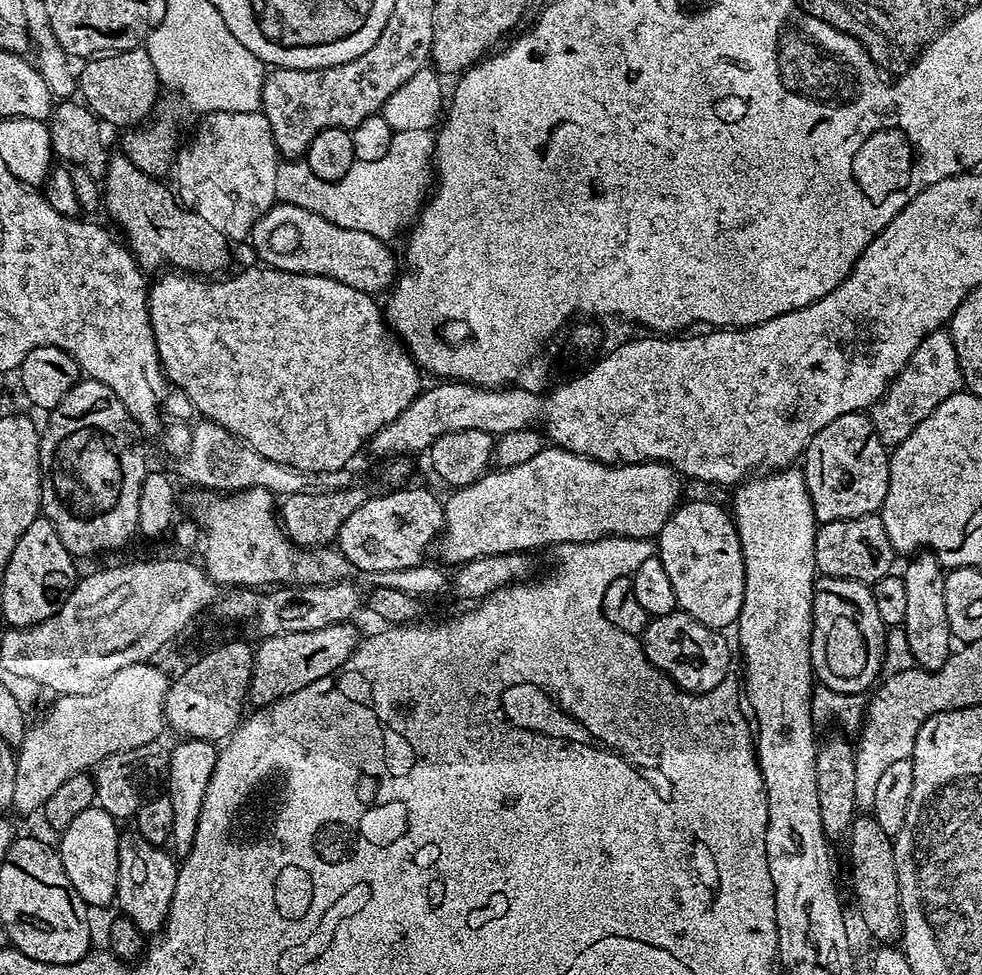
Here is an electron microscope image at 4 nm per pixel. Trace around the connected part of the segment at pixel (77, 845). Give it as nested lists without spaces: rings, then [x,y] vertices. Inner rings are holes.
[[[93,806],[82,810],[70,826],[66,826],[59,833],[58,851],[62,858],[62,866],[66,866],[66,878],[78,894],[88,903],[89,909],[104,908],[115,901],[118,890],[118,842],[122,832],[118,827],[116,817],[109,814],[106,809]]]

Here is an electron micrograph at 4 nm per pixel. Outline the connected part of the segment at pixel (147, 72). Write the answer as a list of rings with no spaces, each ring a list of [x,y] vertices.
[[[141,46],[125,52],[97,56],[89,59],[85,64],[88,65],[78,72],[78,92],[83,103],[87,104],[88,109],[105,125],[113,124],[114,127],[120,128],[119,130],[128,130],[133,126],[143,125],[157,111],[156,99],[159,98],[160,92],[162,93],[162,85],[154,70],[154,62],[150,62],[147,47]]]

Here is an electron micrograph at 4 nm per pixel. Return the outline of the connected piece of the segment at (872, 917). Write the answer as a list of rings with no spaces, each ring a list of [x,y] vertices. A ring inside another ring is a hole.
[[[860,814],[850,825],[852,845],[848,848],[848,860],[852,863],[852,896],[856,899],[856,908],[860,911],[860,920],[864,928],[872,932],[878,942],[896,942],[901,939],[904,930],[902,898],[898,886],[898,870],[894,858],[894,840],[878,826],[871,814]]]

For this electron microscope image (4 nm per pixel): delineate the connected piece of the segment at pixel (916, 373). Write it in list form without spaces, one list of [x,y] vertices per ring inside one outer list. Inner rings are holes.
[[[951,331],[932,332],[922,341],[904,371],[889,384],[887,392],[872,405],[872,429],[884,445],[898,445],[910,438],[914,426],[918,426],[922,418],[930,418],[939,404],[963,388],[964,379],[958,366],[958,354],[954,350]]]

